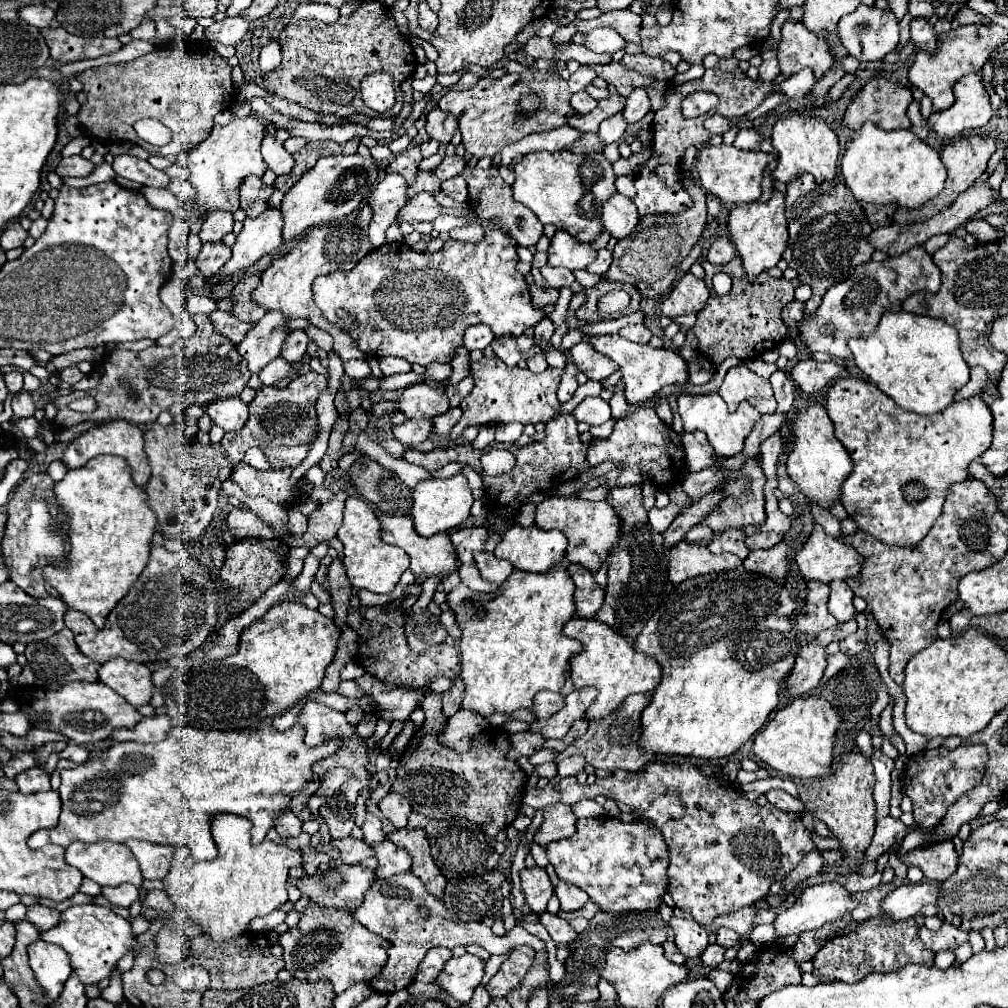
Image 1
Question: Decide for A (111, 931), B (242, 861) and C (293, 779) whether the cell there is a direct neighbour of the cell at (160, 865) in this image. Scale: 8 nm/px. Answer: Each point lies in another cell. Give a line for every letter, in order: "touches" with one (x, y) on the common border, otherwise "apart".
A: apart
B: touches (171, 862)
C: touches (150, 842)

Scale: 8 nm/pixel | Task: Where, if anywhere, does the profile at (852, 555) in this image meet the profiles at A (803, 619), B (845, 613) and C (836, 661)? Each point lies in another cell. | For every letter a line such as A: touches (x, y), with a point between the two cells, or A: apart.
A: touches (818, 581)
B: touches (837, 579)
C: apart

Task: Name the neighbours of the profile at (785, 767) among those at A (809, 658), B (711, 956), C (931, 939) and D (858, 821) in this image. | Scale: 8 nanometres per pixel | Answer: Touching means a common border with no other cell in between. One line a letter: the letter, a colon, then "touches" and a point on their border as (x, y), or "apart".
A: touches (800, 695)
B: apart
C: apart
D: touches (818, 778)

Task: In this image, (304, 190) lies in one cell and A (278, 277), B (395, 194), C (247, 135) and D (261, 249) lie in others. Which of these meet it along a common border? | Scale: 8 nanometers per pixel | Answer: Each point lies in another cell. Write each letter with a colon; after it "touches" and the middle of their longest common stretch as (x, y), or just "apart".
A: touches (313, 227)
B: touches (374, 188)
C: apart
D: touches (283, 224)

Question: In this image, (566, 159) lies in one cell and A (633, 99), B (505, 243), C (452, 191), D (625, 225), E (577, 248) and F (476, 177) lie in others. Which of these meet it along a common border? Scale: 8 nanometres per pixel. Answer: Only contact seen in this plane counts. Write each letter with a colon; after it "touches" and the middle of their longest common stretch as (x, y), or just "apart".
A: apart
B: apart
C: apart
D: touches (600, 211)
E: touches (573, 236)
F: touches (525, 206)

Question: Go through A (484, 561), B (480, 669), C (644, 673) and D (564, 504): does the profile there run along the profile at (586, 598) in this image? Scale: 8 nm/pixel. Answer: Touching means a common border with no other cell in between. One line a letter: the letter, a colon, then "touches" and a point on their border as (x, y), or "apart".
A: apart
B: touches (574, 588)
C: touches (583, 617)
D: touches (581, 566)

